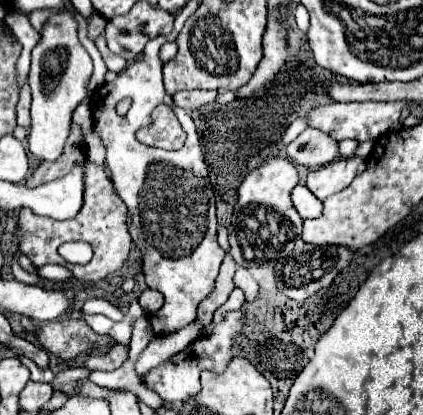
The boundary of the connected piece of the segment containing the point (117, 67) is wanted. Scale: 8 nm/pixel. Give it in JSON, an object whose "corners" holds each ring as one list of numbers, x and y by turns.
{"corners":[[98,37,98,41,96,41,96,47,98,47,98,51,102,53,102,59,104,59,104,63,106,63,108,71,120,73,120,71,126,67,126,61,124,61,120,55,114,55,114,53,112,53,112,51,106,47,106,41,104,41,104,37]]}

